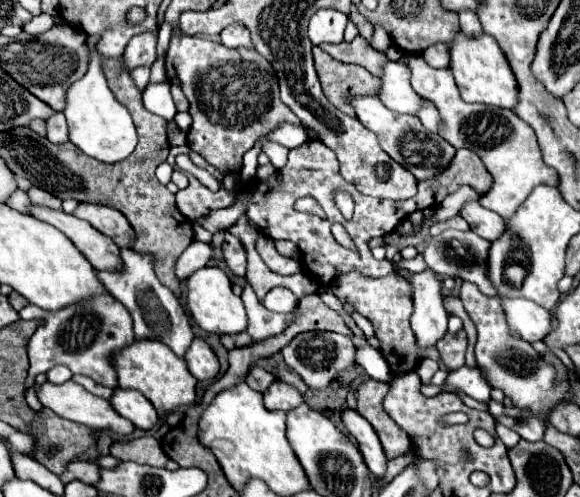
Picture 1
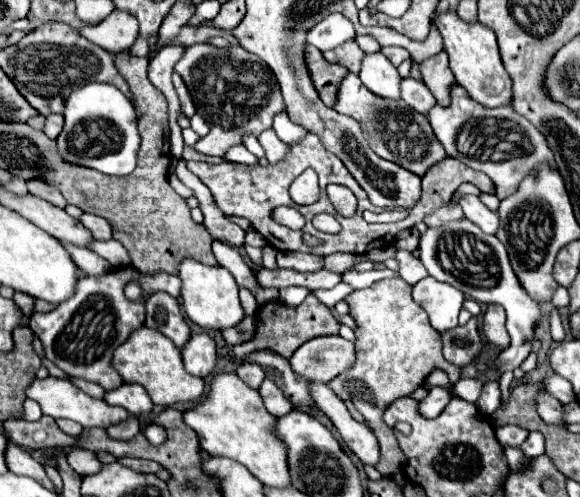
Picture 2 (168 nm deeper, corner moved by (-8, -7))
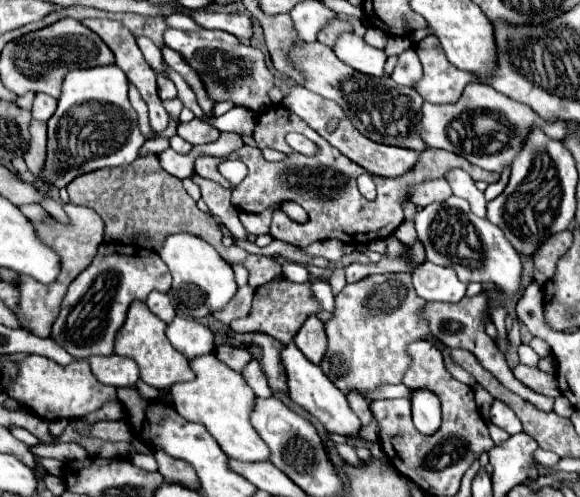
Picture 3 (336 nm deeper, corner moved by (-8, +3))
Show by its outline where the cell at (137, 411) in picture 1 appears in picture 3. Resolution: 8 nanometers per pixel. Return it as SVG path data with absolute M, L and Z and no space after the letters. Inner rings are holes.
M106 356L106 358L90 358L90 368L92 374L102 382L110 384L116 388L126 388L126 386L136 386L140 374L138 374L138 364L130 358L122 356Z

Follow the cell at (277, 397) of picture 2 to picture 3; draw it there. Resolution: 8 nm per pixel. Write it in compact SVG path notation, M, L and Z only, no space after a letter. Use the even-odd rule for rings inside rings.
M252 360L244 370L242 370L242 376L246 378L246 382L250 384L250 388L254 390L254 394L258 398L272 398L274 392L272 388L268 386L268 380L264 378L264 372L260 370L260 364L256 360Z

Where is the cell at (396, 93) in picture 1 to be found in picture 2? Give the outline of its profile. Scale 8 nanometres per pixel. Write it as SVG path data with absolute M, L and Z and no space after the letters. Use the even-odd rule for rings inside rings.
M382 52L364 54L358 76L370 92L382 98L392 98L392 100L400 98L402 76L398 74L398 70L392 66L392 62Z

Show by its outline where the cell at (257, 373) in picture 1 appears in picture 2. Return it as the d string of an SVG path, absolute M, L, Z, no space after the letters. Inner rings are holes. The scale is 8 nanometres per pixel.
M244 362L238 366L236 374L250 386L250 388L258 388L260 382L264 380L264 370L258 366L258 364L250 364L250 362Z

